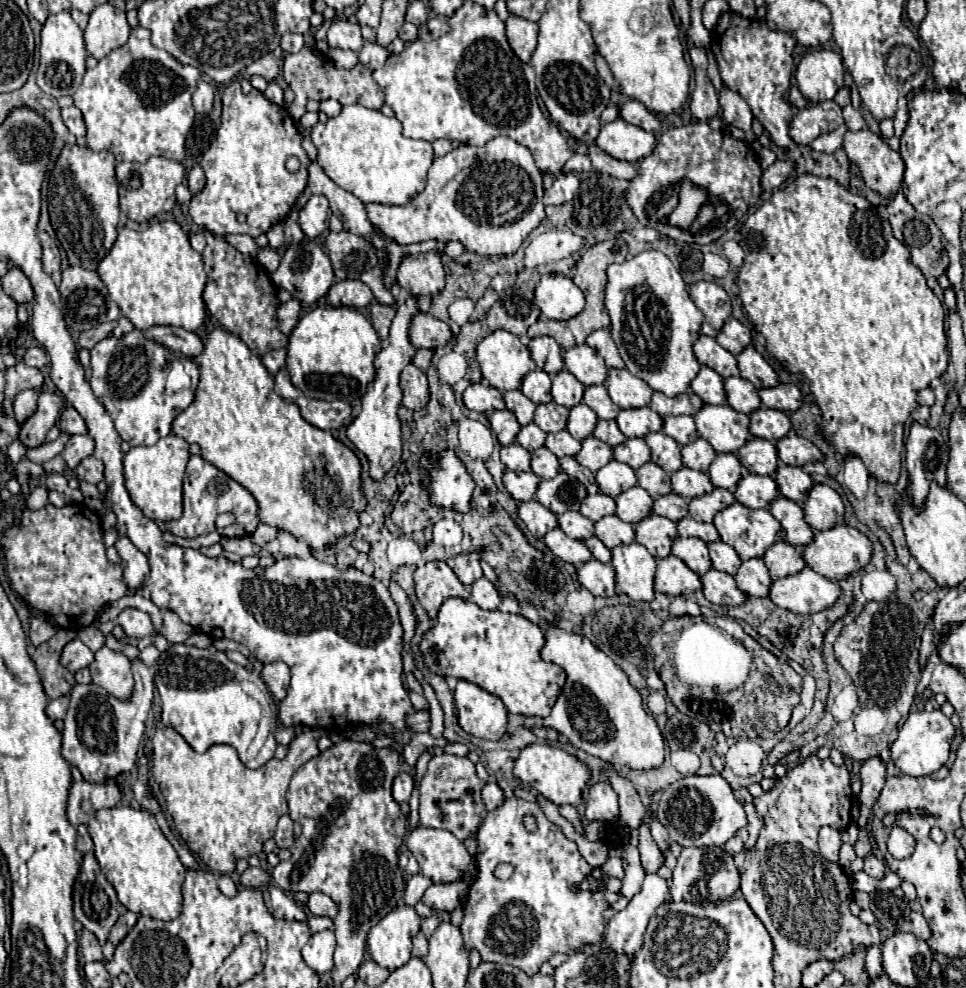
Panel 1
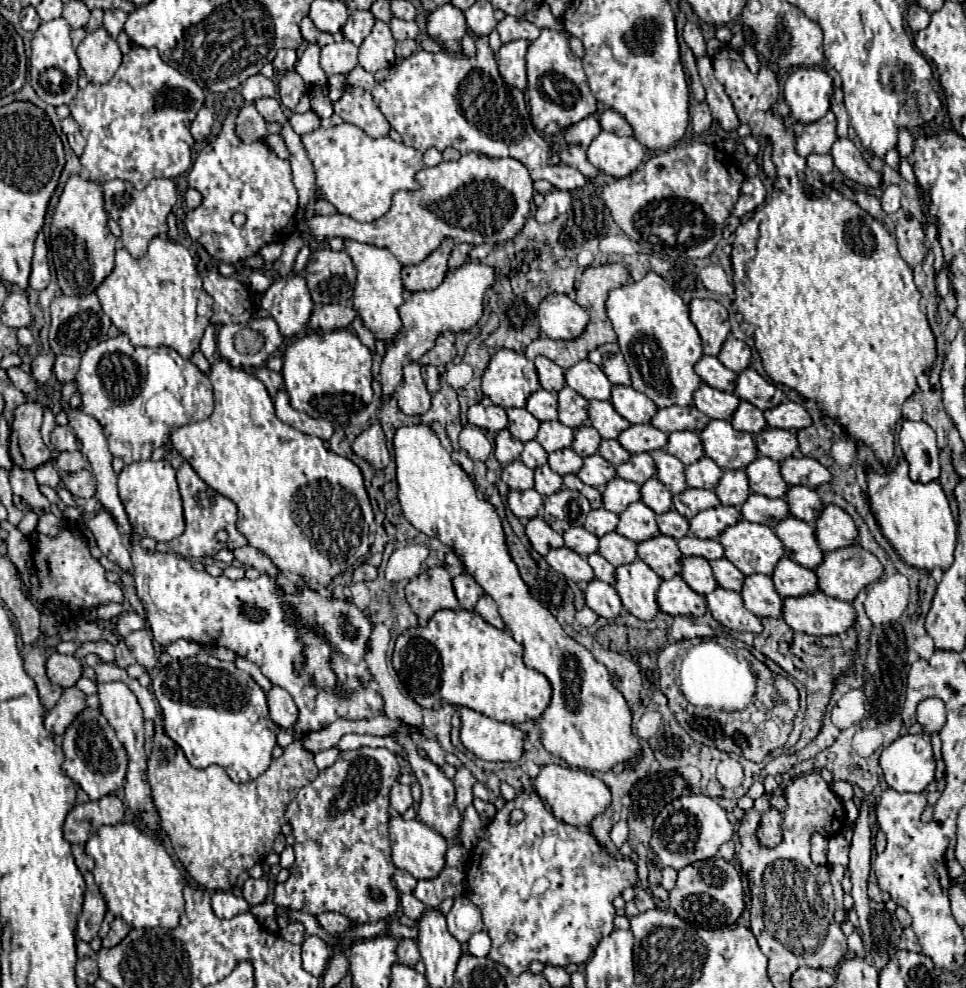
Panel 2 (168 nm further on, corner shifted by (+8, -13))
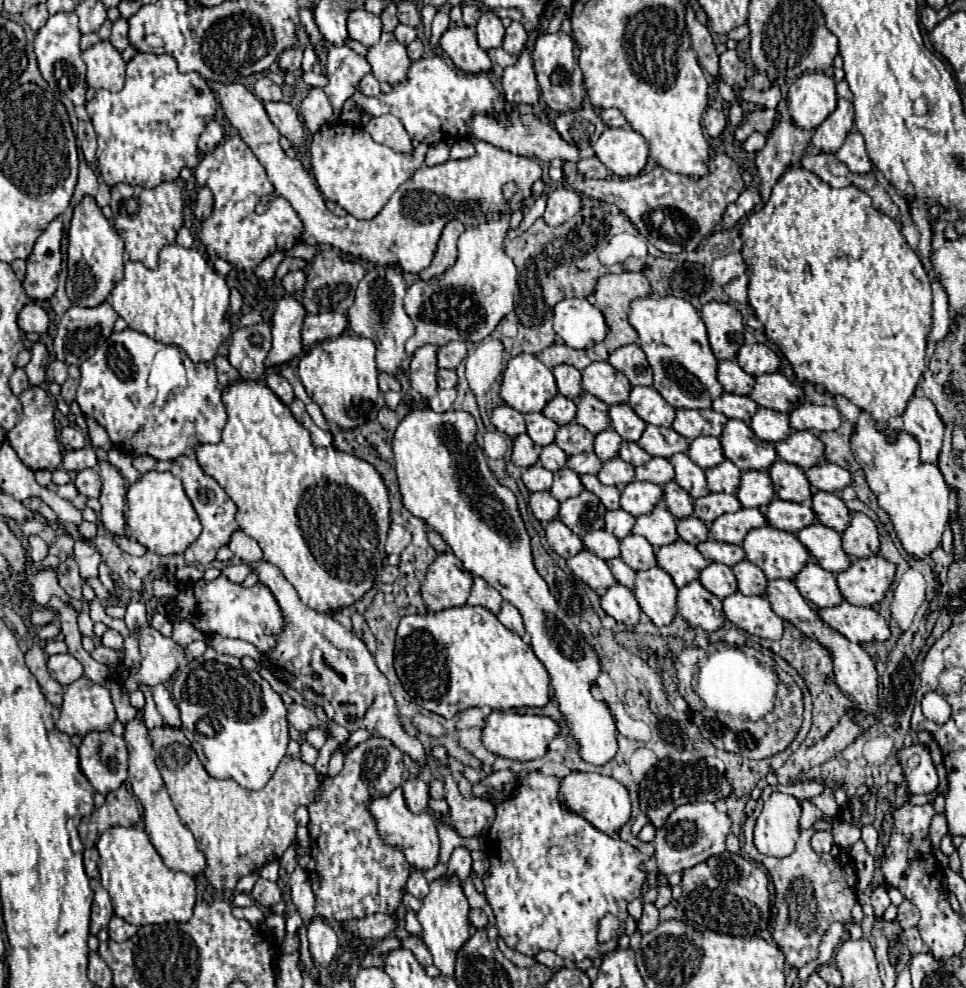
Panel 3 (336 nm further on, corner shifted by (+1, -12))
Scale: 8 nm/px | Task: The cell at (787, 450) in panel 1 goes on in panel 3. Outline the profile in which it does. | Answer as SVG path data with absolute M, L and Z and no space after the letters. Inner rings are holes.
M819 462L805 470L805 476L811 486L823 492L841 492L845 486L851 484L849 470L831 464L831 462Z

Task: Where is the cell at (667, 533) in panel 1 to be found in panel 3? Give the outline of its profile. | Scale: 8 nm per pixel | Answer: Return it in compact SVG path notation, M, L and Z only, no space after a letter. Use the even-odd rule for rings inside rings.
M681 538L673 544L657 548L655 556L657 564L673 578L677 588L683 588L691 580L697 580L699 572L707 566L707 560L697 552L697 548Z

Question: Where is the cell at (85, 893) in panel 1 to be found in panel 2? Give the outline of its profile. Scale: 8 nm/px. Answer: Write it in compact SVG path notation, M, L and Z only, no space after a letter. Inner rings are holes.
M84 873L84 881L86 881L86 895L84 895L84 909L78 917L76 937L88 943L98 935L100 923L106 915L106 903L98 885L94 883L92 873Z

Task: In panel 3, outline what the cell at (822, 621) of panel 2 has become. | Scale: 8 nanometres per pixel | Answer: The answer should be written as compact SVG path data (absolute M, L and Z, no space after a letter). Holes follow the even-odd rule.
M843 600L833 608L819 608L819 620L823 620L829 628L843 634L851 642L883 642L889 638L887 622L869 606L853 606Z

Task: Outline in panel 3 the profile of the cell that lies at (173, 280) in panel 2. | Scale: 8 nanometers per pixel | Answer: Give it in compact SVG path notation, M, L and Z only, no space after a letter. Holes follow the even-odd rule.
M169 244L159 252L159 266L155 270L145 268L139 262L125 262L125 276L111 292L111 306L115 312L137 332L145 332L149 338L175 344L185 350L193 362L209 362L217 354L217 348L229 338L231 324L227 316L229 308L229 286L223 276L219 276L207 260L195 248L183 248Z

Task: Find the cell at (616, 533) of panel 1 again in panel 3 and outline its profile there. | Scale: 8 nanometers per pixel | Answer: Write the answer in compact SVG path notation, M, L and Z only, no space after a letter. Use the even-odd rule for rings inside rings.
M637 534L625 536L621 540L621 558L633 570L647 570L657 564L653 546L643 536L637 536Z

